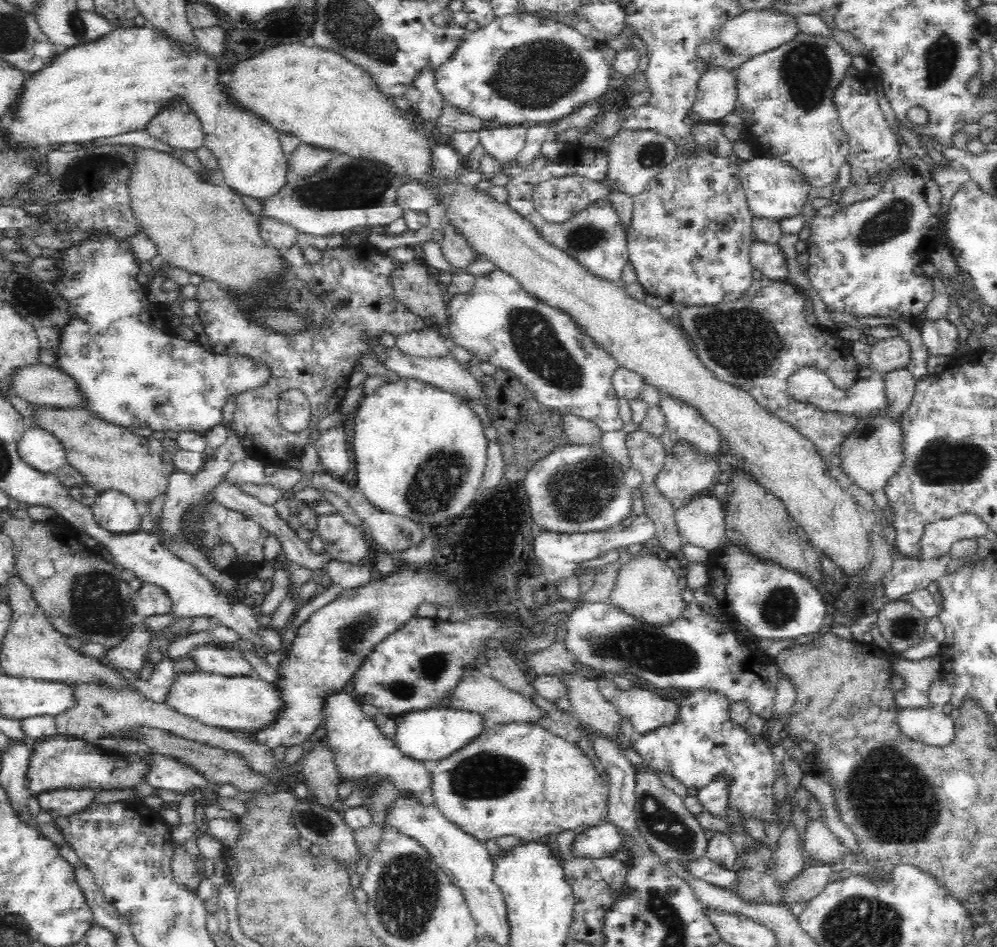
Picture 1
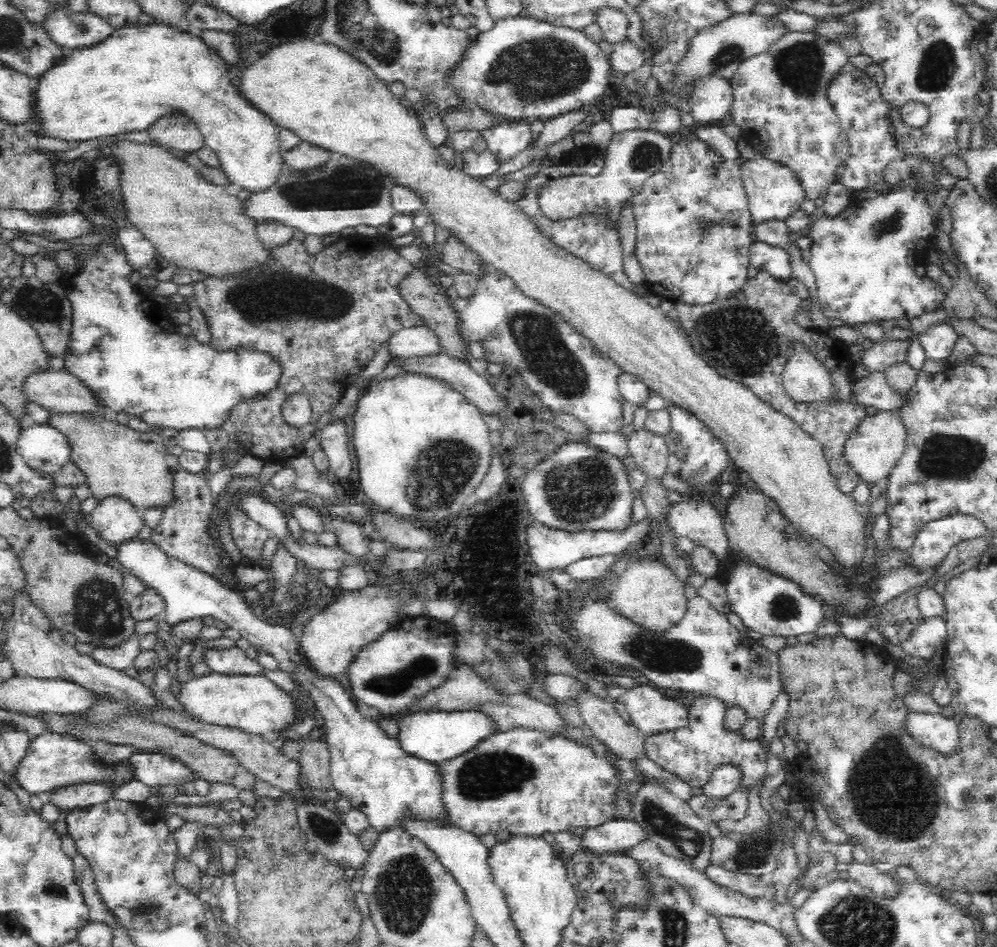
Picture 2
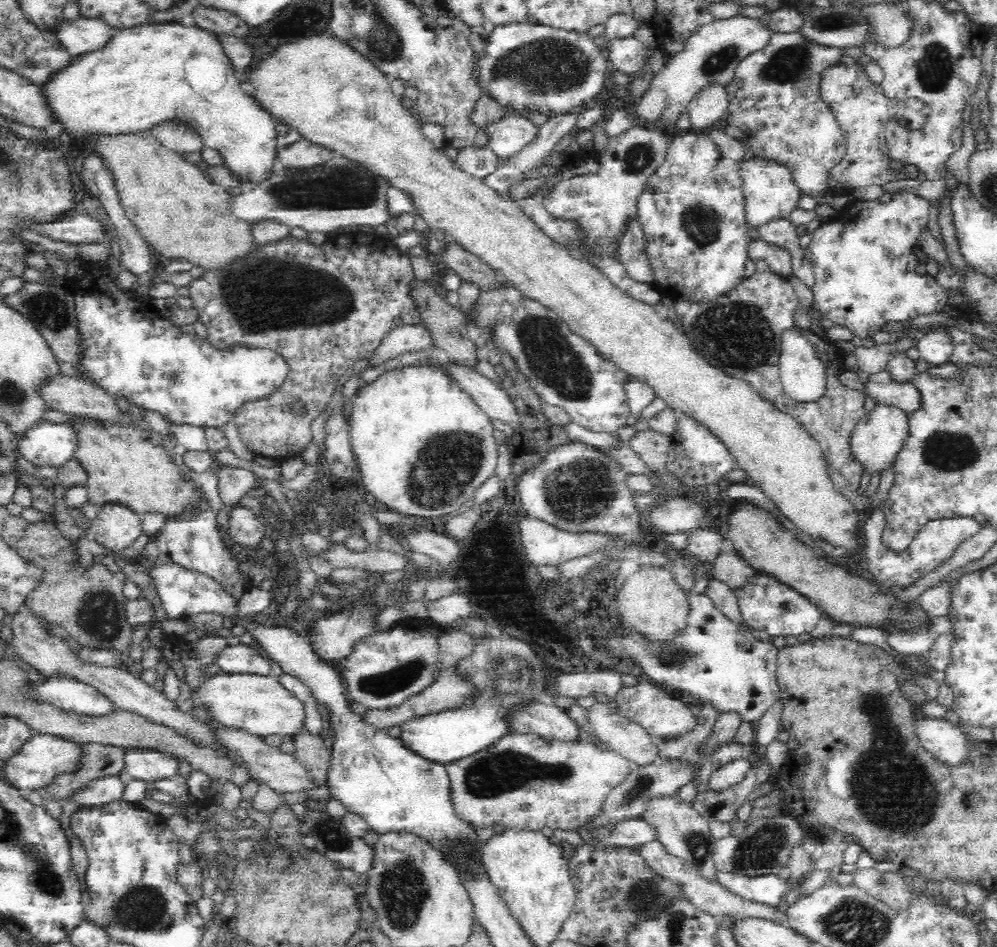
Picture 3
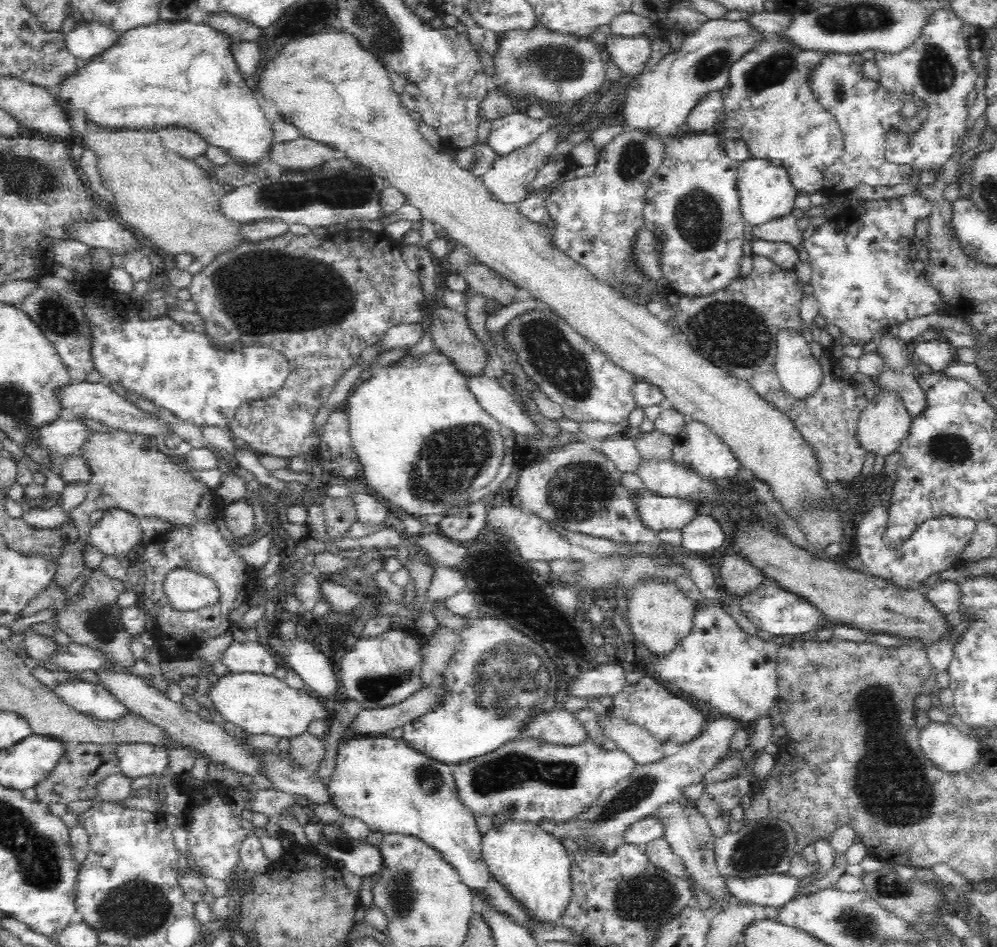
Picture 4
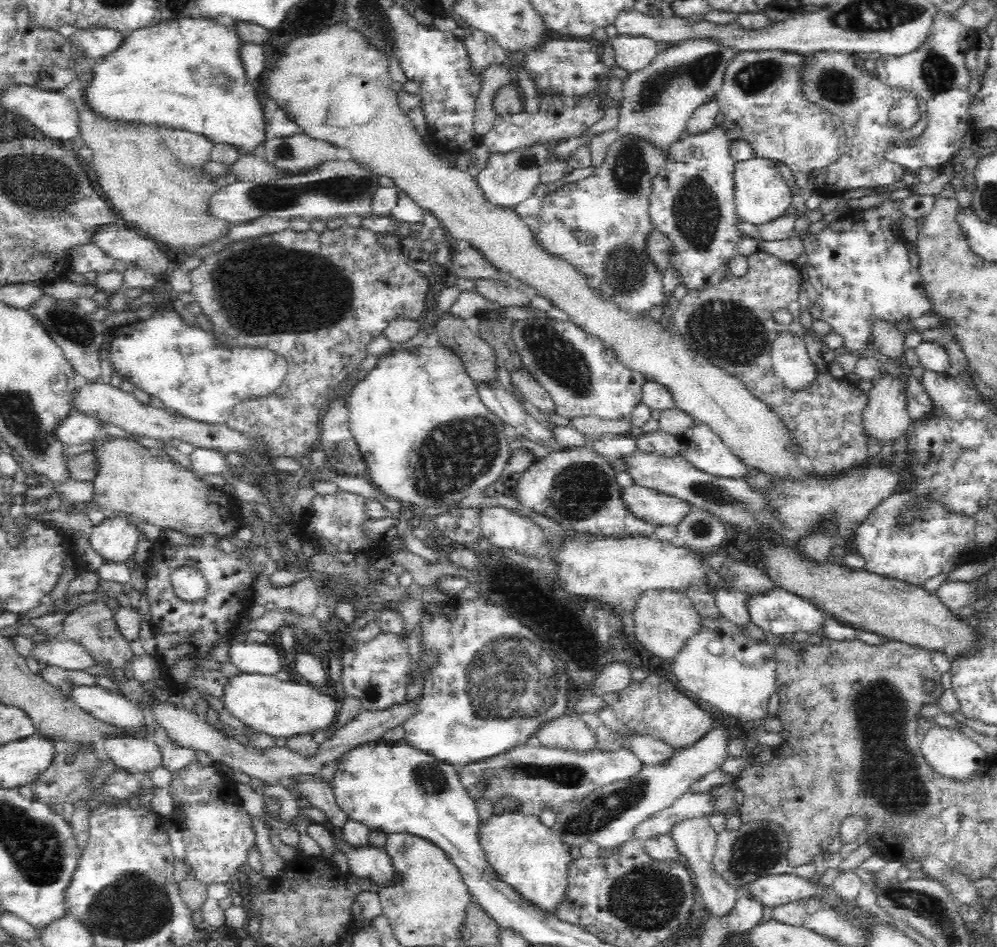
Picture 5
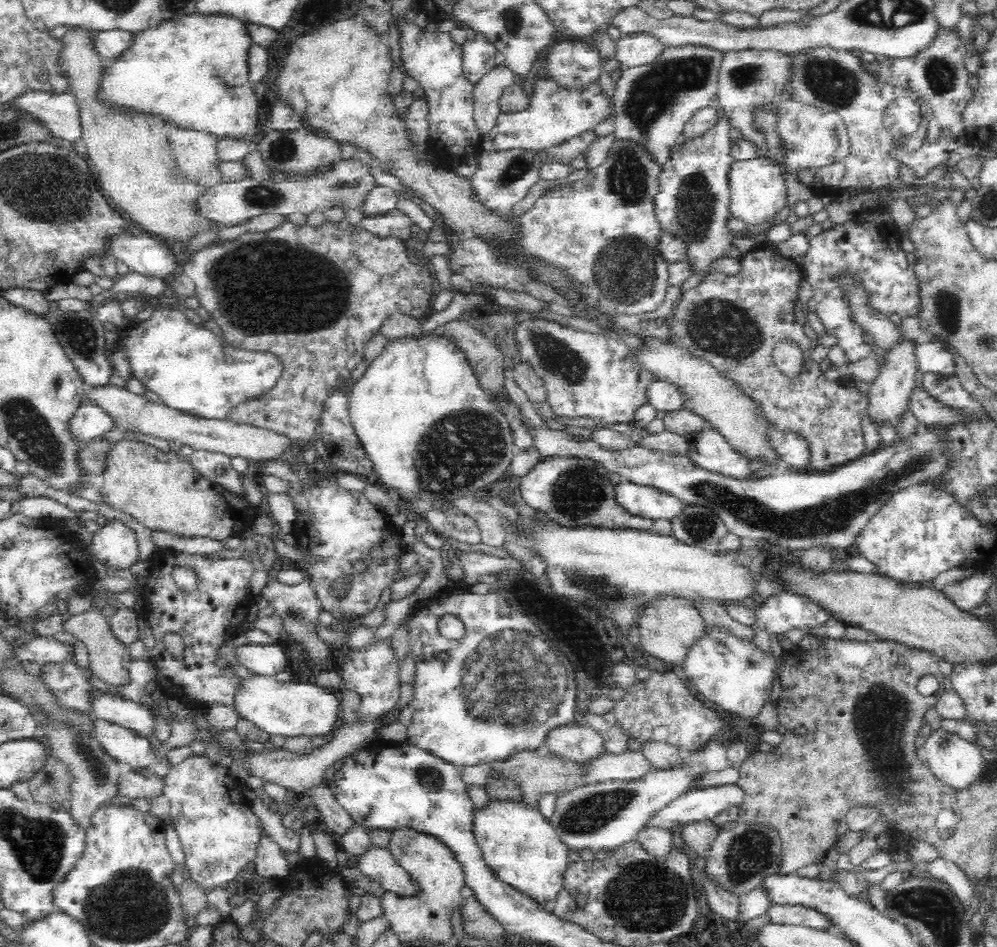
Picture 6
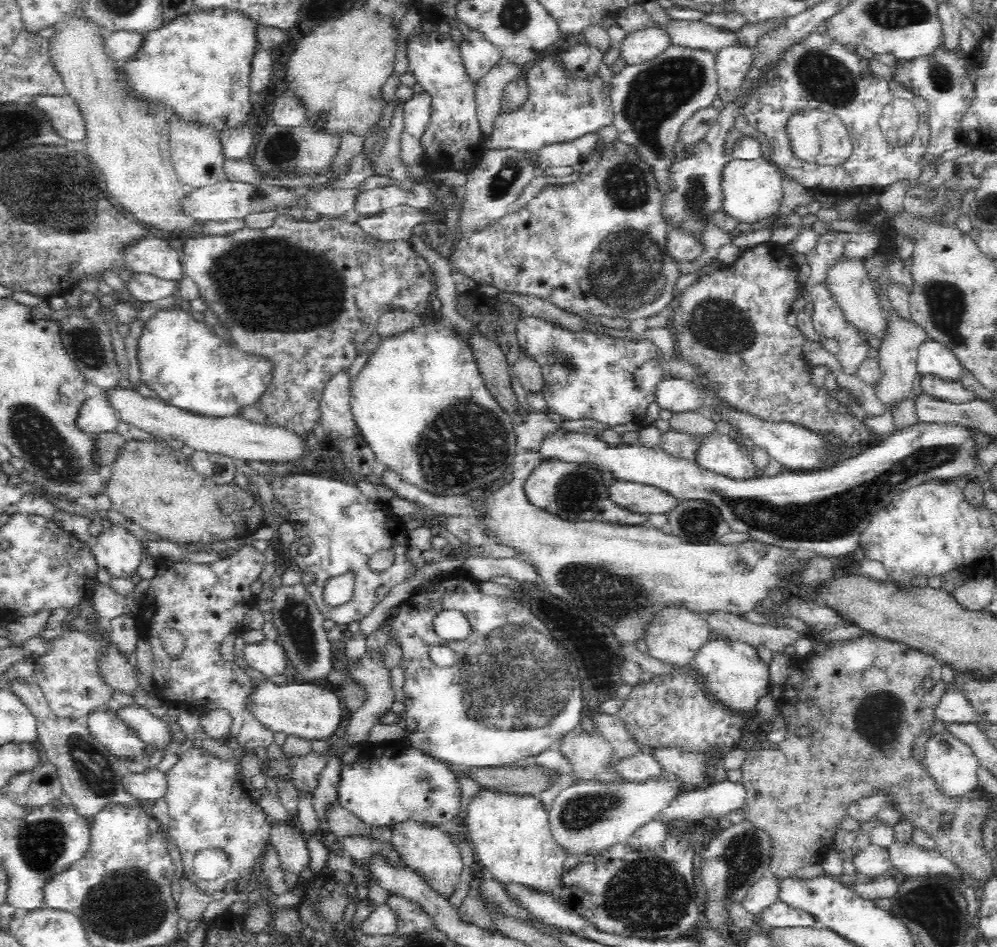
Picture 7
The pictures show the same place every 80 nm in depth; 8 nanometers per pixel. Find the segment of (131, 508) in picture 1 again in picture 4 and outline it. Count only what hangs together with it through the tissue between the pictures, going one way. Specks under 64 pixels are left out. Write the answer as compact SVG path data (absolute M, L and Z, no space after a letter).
M117 508L104 511L89 532L94 548L118 559L126 558L126 554L140 542L141 534L138 518Z

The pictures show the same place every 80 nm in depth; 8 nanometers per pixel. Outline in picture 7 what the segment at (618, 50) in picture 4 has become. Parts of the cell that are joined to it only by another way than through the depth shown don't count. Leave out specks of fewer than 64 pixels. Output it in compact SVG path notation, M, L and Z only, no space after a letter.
M648 22L645 27L630 31L620 43L620 55L627 64L640 64L662 54L672 45L670 33L656 22Z

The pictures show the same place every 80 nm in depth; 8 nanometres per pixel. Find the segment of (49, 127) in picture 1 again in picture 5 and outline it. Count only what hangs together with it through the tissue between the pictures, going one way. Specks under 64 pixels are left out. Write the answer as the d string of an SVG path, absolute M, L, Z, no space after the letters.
M202 16L162 19L156 26L126 34L122 46L114 54L106 56L104 62L94 64L94 80L86 88L89 104L97 114L109 120L186 130L206 136L213 144L230 144L238 146L242 152L253 153L265 141L267 124L256 91L247 82L240 55L244 43L231 21Z

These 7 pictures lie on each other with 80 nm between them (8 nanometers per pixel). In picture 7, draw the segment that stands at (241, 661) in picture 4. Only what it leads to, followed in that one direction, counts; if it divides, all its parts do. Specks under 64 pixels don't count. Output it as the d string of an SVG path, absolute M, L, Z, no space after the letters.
M266 639L264 642L247 644L243 652L248 666L268 678L285 674L287 659L276 641Z

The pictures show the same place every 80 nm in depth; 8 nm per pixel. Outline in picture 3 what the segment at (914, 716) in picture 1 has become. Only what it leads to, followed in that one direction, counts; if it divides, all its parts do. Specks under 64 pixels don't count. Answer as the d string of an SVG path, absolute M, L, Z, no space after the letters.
M917 719L916 735L920 745L949 768L962 766L970 756L967 735L946 719Z

